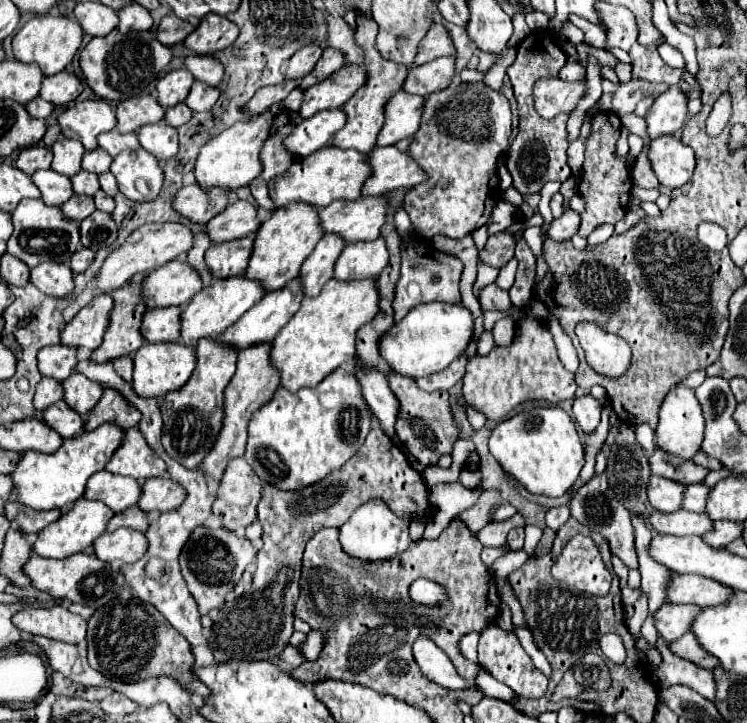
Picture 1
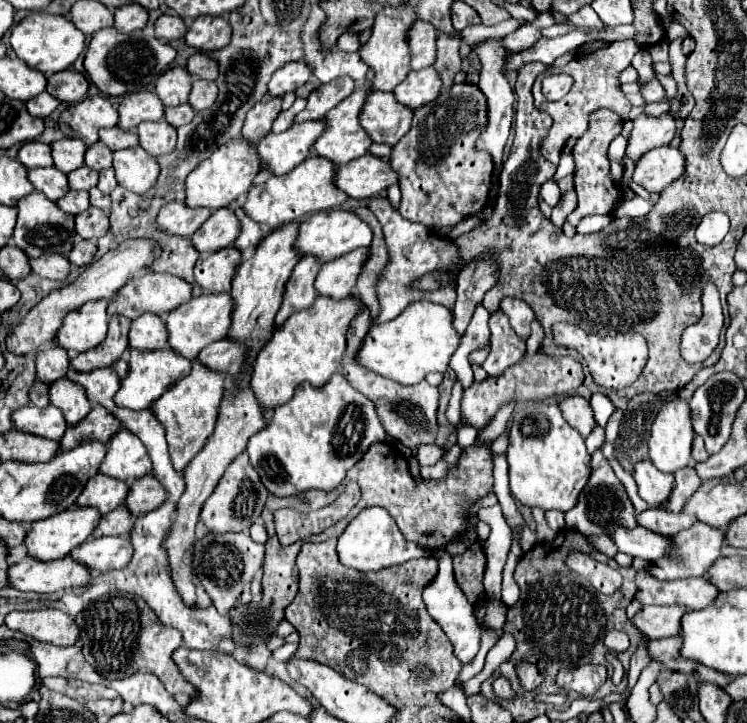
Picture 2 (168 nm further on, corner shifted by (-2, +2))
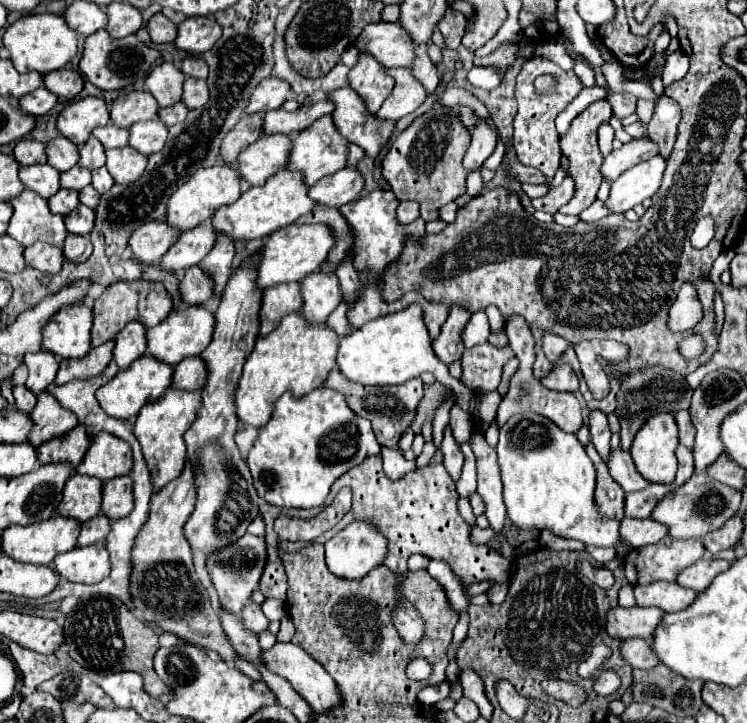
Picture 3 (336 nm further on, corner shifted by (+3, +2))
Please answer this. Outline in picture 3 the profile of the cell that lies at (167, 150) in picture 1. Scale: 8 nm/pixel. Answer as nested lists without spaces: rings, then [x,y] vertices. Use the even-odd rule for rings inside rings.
[[[159,119],[135,123],[133,127],[129,127],[129,133],[129,145],[147,157],[161,151],[167,141],[167,127]]]

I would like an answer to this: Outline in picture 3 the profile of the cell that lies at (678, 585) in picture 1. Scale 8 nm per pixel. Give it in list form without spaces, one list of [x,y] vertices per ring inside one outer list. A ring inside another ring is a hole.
[[[649,583],[649,585],[637,585],[635,587],[635,599],[641,607],[661,607],[667,613],[677,613],[687,609],[695,599],[697,591],[691,591],[679,583]]]

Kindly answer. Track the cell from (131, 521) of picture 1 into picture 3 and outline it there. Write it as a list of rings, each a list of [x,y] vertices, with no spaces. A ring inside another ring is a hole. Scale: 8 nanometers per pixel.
[[[97,515],[83,523],[77,545],[83,547],[83,545],[93,545],[93,543],[103,543],[109,531],[111,531],[111,519],[107,519],[107,515]]]

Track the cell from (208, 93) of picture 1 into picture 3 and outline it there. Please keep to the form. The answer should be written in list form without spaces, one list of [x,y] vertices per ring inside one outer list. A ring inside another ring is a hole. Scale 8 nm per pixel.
[[[193,77],[185,79],[181,101],[183,101],[189,109],[203,107],[203,105],[209,101],[209,89],[207,89],[207,83],[205,83],[203,79],[193,79]]]

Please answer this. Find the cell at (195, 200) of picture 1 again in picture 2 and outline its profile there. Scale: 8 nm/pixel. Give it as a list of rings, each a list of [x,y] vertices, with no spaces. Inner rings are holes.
[[[172,201],[160,209],[156,217],[156,225],[160,231],[168,235],[190,237],[208,217],[210,217],[208,209],[190,209],[184,203]]]

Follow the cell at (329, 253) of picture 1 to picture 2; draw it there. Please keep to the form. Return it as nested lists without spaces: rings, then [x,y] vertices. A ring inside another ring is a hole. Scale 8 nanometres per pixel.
[[[300,259],[298,265],[294,267],[290,279],[286,281],[286,289],[284,289],[284,297],[282,297],[282,307],[276,313],[274,325],[282,327],[282,323],[300,309],[308,309],[314,299],[316,299],[316,291],[314,291],[314,279],[318,275],[320,263],[318,259]]]

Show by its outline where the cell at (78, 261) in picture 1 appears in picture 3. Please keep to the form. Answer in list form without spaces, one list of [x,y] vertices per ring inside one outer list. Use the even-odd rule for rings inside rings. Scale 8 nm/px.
[[[67,235],[65,239],[65,247],[63,247],[63,255],[67,261],[71,263],[81,263],[87,261],[91,255],[93,247],[89,237],[77,237],[77,235]]]

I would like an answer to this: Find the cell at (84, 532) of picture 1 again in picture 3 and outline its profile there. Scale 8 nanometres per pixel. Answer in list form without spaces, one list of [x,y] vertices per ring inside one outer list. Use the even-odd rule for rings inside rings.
[[[55,515],[41,523],[31,523],[29,527],[7,527],[3,531],[3,551],[11,555],[11,559],[21,563],[35,563],[35,565],[49,565],[59,553],[65,553],[77,547],[77,537],[81,531],[81,523],[73,517]]]

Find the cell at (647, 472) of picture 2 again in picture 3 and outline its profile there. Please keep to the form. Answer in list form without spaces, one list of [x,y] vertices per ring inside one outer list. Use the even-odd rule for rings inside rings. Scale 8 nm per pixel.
[[[615,449],[611,451],[611,459],[607,461],[609,473],[611,477],[623,487],[625,493],[633,493],[633,491],[643,491],[645,487],[649,487],[649,479],[645,479],[637,469],[635,463],[631,459],[629,453]]]

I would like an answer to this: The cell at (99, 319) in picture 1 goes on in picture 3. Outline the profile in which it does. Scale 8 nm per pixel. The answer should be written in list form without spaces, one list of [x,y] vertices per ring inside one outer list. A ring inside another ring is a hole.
[[[83,303],[61,307],[43,327],[43,349],[71,359],[83,357],[91,349],[93,311]]]

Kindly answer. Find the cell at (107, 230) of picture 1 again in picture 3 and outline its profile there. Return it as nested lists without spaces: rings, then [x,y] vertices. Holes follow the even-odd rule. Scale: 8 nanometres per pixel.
[[[79,205],[77,211],[71,211],[65,217],[65,225],[67,225],[67,231],[73,235],[89,235],[95,225],[95,211],[85,205]]]

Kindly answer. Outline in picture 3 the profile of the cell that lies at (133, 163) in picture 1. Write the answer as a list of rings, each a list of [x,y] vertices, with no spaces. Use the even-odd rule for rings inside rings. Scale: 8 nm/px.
[[[131,145],[121,147],[121,149],[107,149],[107,171],[111,173],[115,183],[121,185],[131,185],[137,179],[141,179],[145,167],[147,167],[147,157],[135,151]]]

